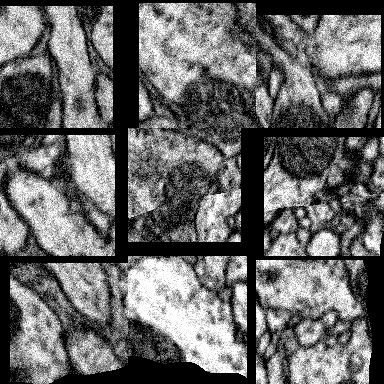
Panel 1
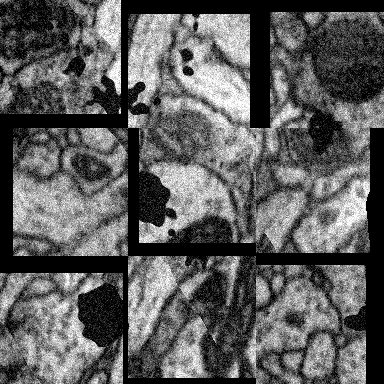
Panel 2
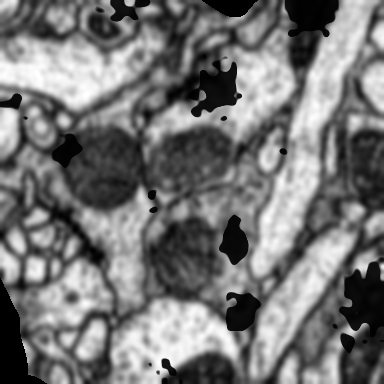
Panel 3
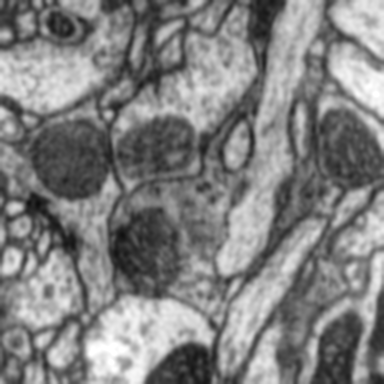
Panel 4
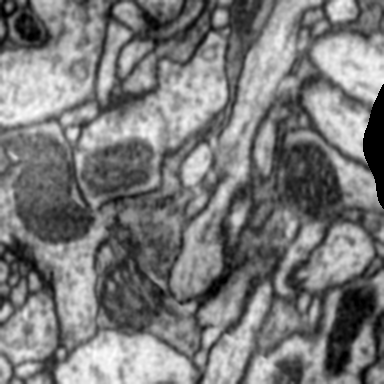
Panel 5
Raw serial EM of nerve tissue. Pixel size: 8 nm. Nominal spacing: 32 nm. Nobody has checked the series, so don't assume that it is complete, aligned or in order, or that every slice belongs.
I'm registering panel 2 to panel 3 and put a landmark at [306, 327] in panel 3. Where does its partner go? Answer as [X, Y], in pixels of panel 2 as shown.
[164, 319]

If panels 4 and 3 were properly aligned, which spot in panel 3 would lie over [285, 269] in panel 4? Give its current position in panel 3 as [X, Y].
[310, 284]

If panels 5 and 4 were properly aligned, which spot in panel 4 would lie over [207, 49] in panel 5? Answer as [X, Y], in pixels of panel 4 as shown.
[233, 19]

